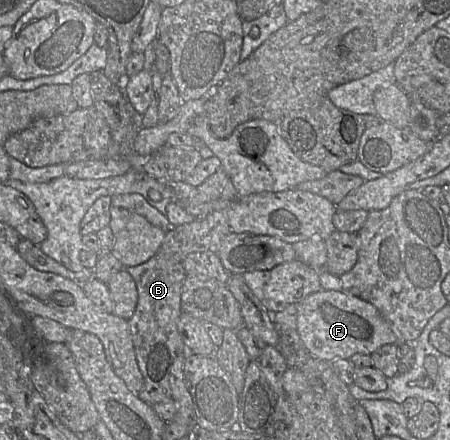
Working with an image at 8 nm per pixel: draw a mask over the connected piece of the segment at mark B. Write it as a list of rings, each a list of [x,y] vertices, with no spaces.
[[[217,209],[193,222],[171,226],[153,257],[137,266],[124,267],[133,277],[138,291],[134,315],[128,320],[136,360],[144,381],[137,395],[151,406],[172,398],[170,366],[179,354],[187,351],[178,331],[182,287],[186,278],[184,260],[193,252],[217,253],[222,240],[230,232],[225,210]]]

